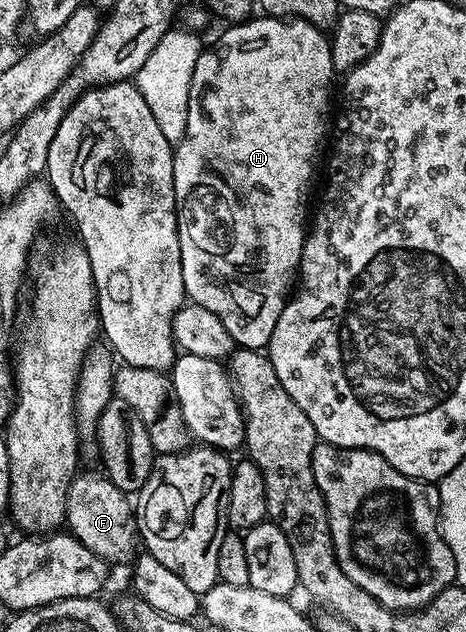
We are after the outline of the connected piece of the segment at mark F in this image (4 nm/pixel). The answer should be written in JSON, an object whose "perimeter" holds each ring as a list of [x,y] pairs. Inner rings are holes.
{"perimeter":[[[84,473],[72,478],[66,499],[66,525],[72,536],[82,542],[94,555],[109,563],[131,562],[138,553],[138,517],[129,494],[124,493],[110,479],[96,473]]]}

